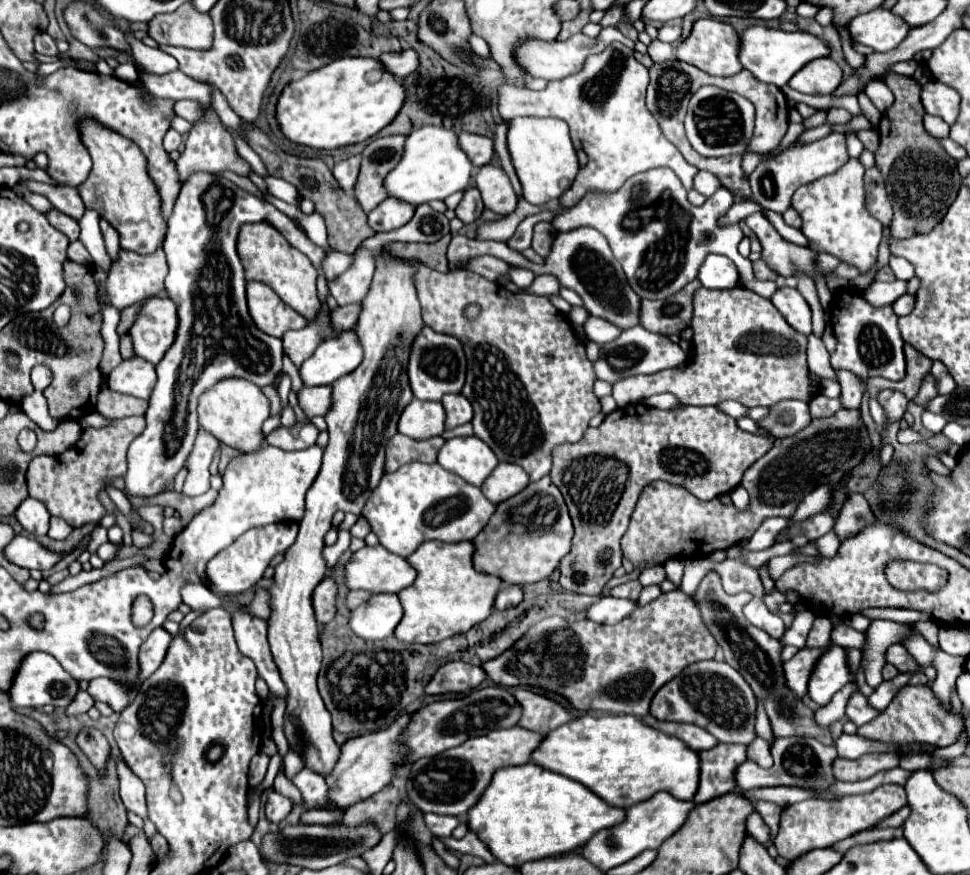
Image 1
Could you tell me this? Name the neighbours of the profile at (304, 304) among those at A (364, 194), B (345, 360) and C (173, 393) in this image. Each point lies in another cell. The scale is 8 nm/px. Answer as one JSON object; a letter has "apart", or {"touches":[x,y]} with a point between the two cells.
{"A":"apart","B":"apart","C":{"touches":[287,242]}}

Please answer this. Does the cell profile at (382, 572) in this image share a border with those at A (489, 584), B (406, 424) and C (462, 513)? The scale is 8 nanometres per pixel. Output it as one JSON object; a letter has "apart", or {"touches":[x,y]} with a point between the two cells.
{"A":{"touches":[415,577]},"B":"apart","C":{"touches":[391,551]}}

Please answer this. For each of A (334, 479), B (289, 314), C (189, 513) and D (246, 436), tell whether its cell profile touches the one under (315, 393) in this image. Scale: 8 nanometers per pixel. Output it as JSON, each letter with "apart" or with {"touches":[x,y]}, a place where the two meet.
{"A":{"touches":[332,402]},"B":"apart","C":"apart","D":"apart"}

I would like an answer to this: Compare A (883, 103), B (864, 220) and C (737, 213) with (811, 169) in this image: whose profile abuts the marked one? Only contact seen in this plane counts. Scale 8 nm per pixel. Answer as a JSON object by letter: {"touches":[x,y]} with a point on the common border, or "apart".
{"A":"apart","B":{"touches":[816,180]},"C":{"touches":[758,203]}}

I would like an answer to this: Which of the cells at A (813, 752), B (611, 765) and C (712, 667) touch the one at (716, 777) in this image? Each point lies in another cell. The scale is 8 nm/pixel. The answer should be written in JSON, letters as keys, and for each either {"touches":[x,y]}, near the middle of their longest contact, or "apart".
{"A":{"touches":[736,770]},"B":{"touches":[699,776]},"C":{"touches":[733,743]}}

